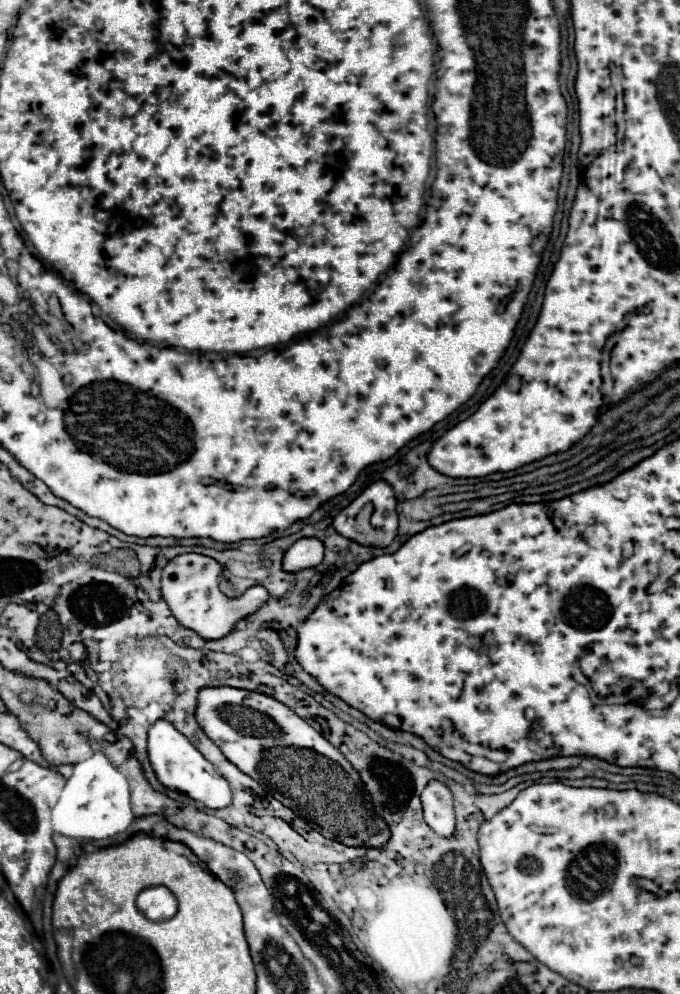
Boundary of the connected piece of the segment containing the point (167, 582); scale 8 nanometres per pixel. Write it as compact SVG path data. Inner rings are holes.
M181 554L163 568L161 592L165 602L185 628L197 632L205 640L225 638L241 620L253 616L253 612L257 612L269 599L268 591L259 584L251 586L241 597L228 598L219 590L219 580L221 566L203 554Z

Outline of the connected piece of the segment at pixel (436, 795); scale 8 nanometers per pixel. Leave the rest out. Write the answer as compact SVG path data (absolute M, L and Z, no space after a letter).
M431 780L421 792L423 816L431 830L439 836L453 836L455 831L454 800L447 784L439 780Z

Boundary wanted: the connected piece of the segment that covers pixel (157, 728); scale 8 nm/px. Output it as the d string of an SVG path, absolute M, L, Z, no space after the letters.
M157 720L149 728L149 762L159 782L169 790L185 792L189 798L203 802L207 808L225 808L231 804L229 782L215 770L215 766L183 736L171 722Z

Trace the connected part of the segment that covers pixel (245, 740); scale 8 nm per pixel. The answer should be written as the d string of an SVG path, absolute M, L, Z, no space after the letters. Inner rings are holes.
M203 688L199 692L197 722L241 772L273 792L305 822L317 826L325 838L345 846L381 850L389 842L389 826L373 810L369 794L349 760L291 708L271 696L239 688Z

